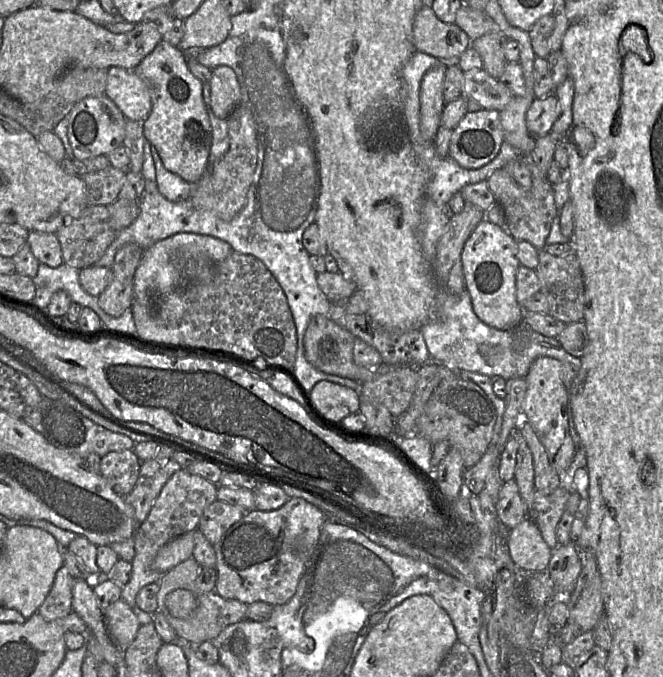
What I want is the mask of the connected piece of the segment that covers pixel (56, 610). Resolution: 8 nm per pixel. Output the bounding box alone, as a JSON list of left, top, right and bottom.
[38,565,74,621]

